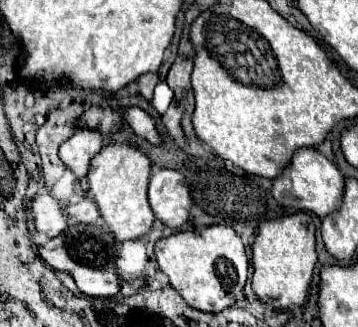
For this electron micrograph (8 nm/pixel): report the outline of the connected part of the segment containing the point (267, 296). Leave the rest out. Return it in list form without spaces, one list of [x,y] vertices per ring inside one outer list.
[[[297,212],[291,216],[261,222],[251,252],[253,252],[253,292],[257,294],[257,298],[265,300],[267,304],[279,310],[287,310],[291,304],[305,302],[313,278],[313,268],[317,264],[315,224],[311,214]]]

